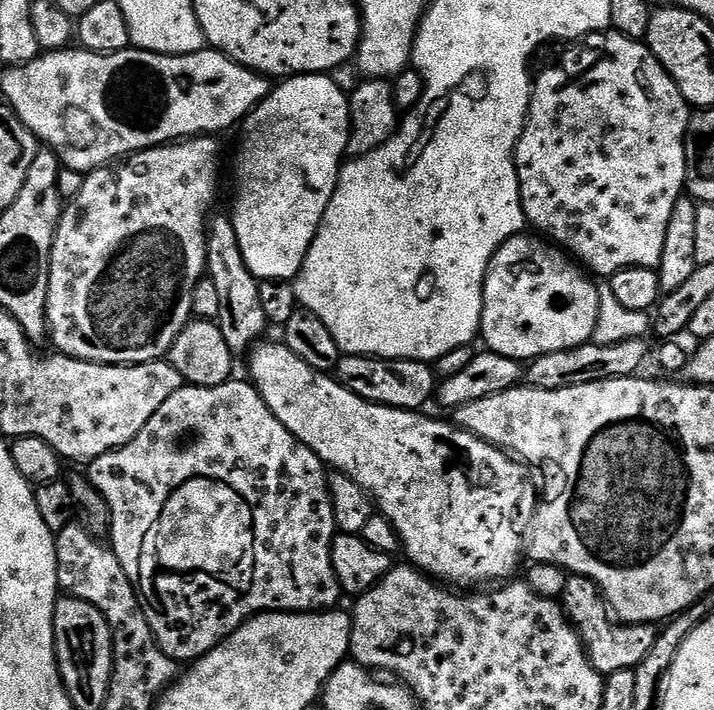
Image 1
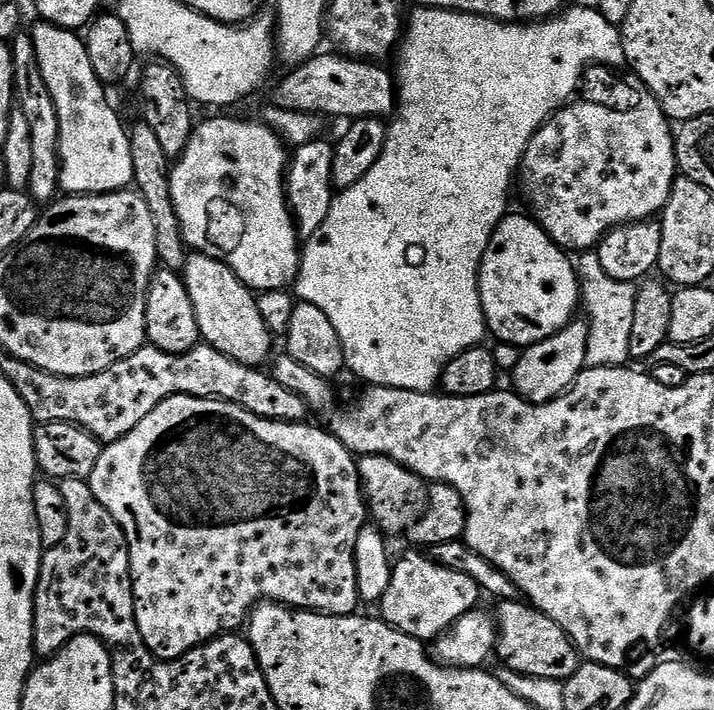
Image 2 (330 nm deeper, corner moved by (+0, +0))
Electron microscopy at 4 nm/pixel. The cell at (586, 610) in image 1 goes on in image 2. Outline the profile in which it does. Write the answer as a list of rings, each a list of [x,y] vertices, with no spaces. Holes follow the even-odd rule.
[[[523,599],[499,601],[494,615],[498,625],[498,635],[496,637],[495,655],[500,656],[500,664],[503,667],[521,672],[523,676],[533,676],[534,678],[550,678],[561,682],[568,680],[578,670],[582,663],[580,651],[574,646],[574,642],[542,610],[532,607]]]

